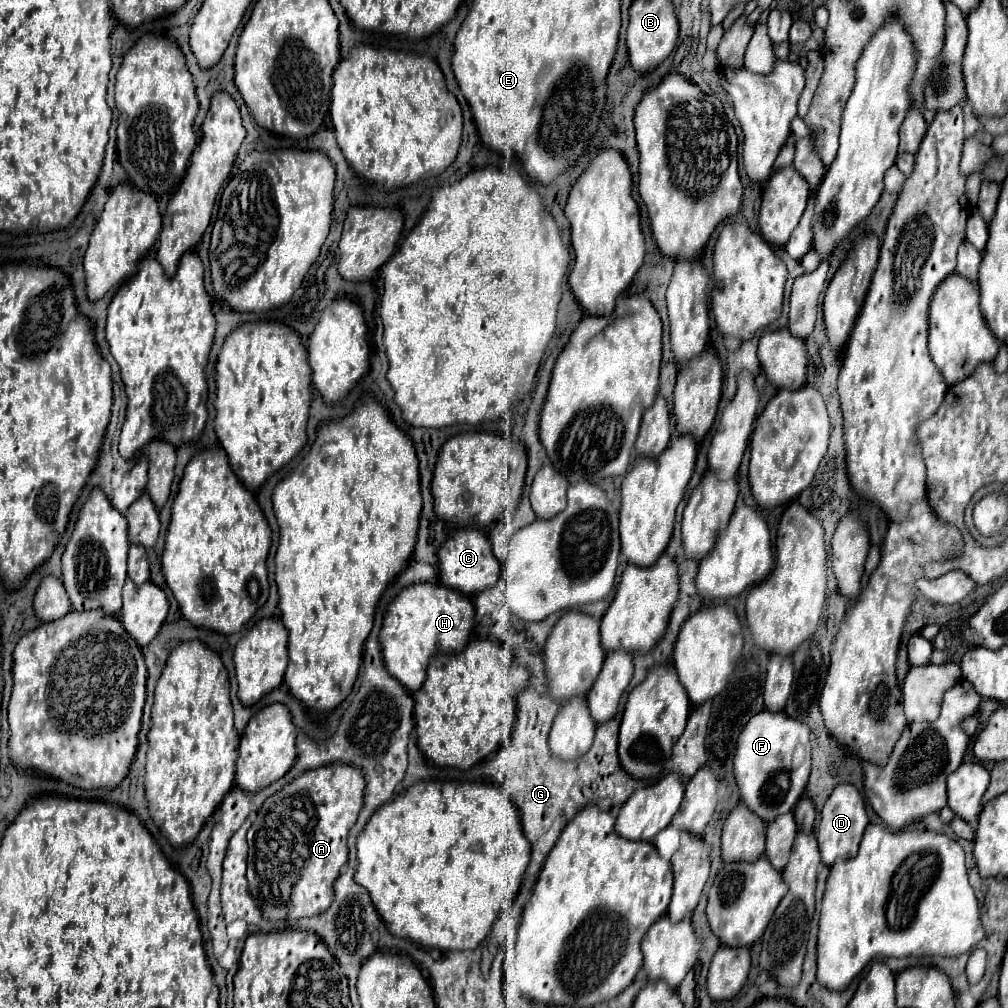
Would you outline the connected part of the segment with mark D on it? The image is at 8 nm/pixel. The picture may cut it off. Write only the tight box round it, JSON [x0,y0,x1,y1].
[816,783,870,867]

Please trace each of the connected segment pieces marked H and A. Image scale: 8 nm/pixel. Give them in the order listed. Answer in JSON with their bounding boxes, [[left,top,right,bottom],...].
[[380,583,474,693],[248,763,364,921]]

